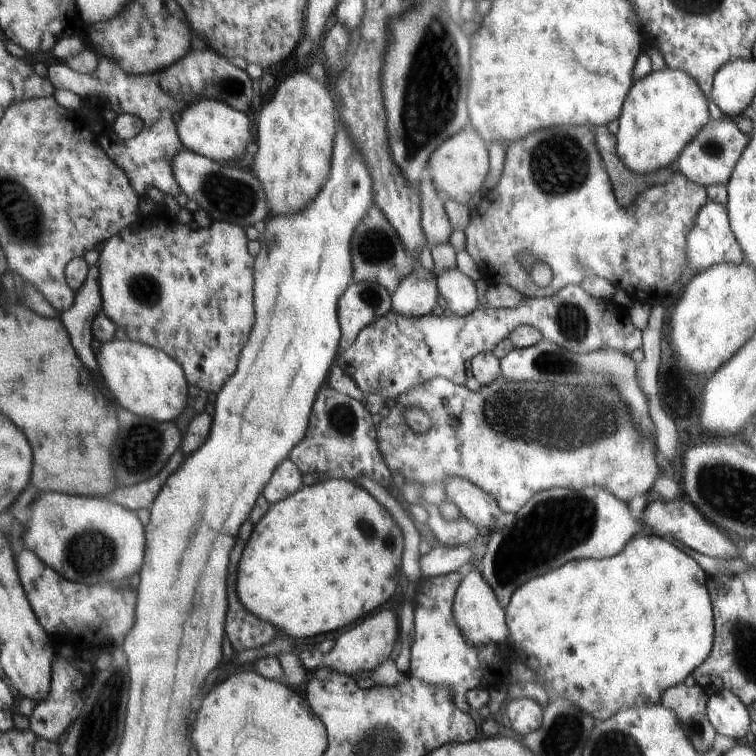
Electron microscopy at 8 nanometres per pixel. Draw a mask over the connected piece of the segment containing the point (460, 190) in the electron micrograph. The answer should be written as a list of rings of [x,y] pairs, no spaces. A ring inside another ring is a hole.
[[[468,128],[450,137],[432,154],[428,168],[431,167],[433,182],[438,192],[463,205],[470,202],[470,196],[480,190],[488,172],[488,152],[484,148],[484,143],[486,142],[476,130]]]

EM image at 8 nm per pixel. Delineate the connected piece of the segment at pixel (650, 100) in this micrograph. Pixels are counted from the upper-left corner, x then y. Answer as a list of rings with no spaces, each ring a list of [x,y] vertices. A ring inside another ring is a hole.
[[[652,71],[628,92],[616,137],[617,155],[633,173],[645,176],[665,166],[674,167],[690,141],[708,124],[708,97],[686,71]]]

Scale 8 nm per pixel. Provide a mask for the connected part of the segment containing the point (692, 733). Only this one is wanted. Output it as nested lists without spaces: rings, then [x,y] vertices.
[[[682,683],[666,690],[661,702],[677,714],[690,742],[697,747],[698,754],[712,749],[716,733],[707,717],[709,695],[701,685],[688,687]]]

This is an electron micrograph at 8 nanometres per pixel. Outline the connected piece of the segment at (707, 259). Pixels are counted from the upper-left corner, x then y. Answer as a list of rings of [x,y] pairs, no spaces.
[[[710,202],[690,234],[690,268],[693,273],[717,264],[738,266],[745,262],[744,250],[730,228],[726,205]]]

